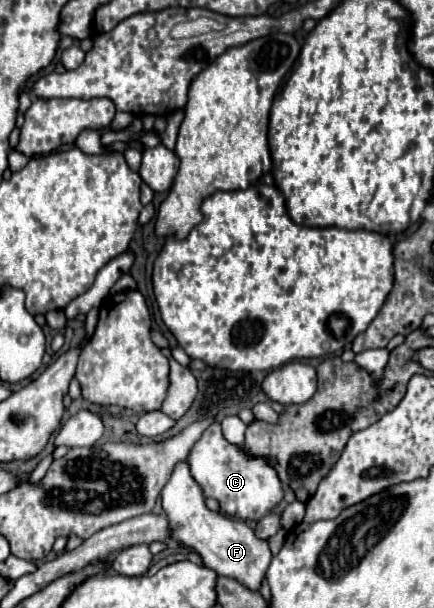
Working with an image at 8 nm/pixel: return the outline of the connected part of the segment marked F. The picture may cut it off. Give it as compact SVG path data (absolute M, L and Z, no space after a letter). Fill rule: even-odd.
M185 462L175 466L173 476L169 478L169 482L161 492L161 500L163 500L163 510L171 524L173 538L177 542L191 546L203 558L205 566L209 566L219 576L235 578L247 588L259 590L259 584L271 562L271 552L267 542L259 540L253 528L249 528L245 522L229 518L221 512L211 512L205 506L205 496L199 484L189 474L189 466Z

